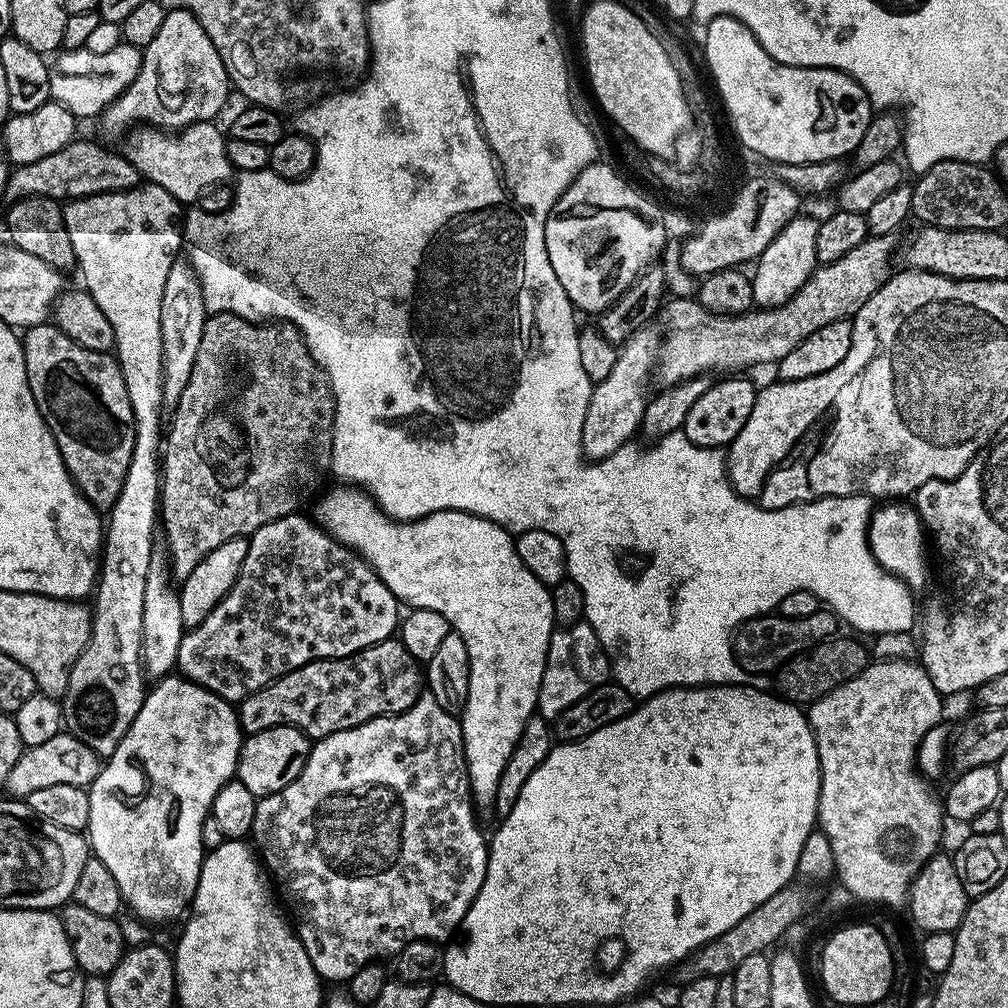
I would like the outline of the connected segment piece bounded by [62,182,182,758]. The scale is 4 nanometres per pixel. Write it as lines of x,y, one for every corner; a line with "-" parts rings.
141,182
125,192
103,192
86,196
82,200
70,200
63,205
66,230
70,246
76,255
76,268
84,275
83,287
98,302
98,310
106,314
110,326
114,326
114,355
126,382
126,394
130,394
130,406
134,410
136,437
134,454
122,482
122,490
113,502
106,520
104,546
100,561
100,574
94,589
92,633
82,654
68,671
68,682
62,697
62,724
74,738
94,750
96,755
107,758
122,742
126,730
134,722
146,695
146,673
140,658
142,650
142,606
146,598
146,574
150,570
150,558
154,541
158,536
158,507
162,483
162,424
160,408
164,402
164,371
162,370
162,290
166,286
166,274
182,252
182,205
162,186

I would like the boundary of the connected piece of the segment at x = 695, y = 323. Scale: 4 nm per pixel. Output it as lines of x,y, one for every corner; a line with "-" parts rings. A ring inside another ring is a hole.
873,236
862,242
862,246
854,246
850,254
842,254
838,262
821,264
814,268
810,278
802,287
778,307
768,309
749,310
738,316
722,316
716,312
708,311
701,306
698,300
689,297
675,297
669,305
665,305
664,312
669,316
668,324
671,332
663,337
660,345
660,354
654,369
654,380
659,387
668,387
679,384
683,380
691,380
699,375
707,375
714,372
724,374
729,372
742,372
744,368
750,368
758,364
779,363
790,354
799,342
804,341
824,326
830,326
832,320
846,320
856,315
856,311
873,296
879,288
888,281
890,269
888,263
892,260
892,236

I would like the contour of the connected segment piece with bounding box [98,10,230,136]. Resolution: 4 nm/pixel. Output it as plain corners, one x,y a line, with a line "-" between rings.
174,10
173,12
165,11
164,17
162,18
162,27
159,28
158,34
154,38
154,42
150,42
150,46
146,46
142,49
142,55
140,57
140,73
134,78
134,82
130,82
130,86
127,90
122,93
113,104
109,104
108,107
104,109
102,115
99,117
98,123
104,127
104,132
108,136
116,136
119,132
121,132
121,134
127,133
133,126
148,125
161,130
189,128
191,124
197,124
203,120
209,122
215,121
217,119
215,116
223,110
224,103
228,100
228,92
230,93
230,81
226,74
226,66
222,66
222,58
218,54
218,50
214,50
214,42
210,42
206,30
202,30
198,18
194,18
194,14
190,14
186,10

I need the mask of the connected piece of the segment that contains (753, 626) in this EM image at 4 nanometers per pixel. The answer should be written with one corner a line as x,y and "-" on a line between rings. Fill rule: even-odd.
821,610
810,614
810,618
797,620
791,620
779,614
756,616
736,629
732,637
732,653
749,674
756,674
756,672
772,674
790,658
837,635
836,624
838,625
838,617
831,610

